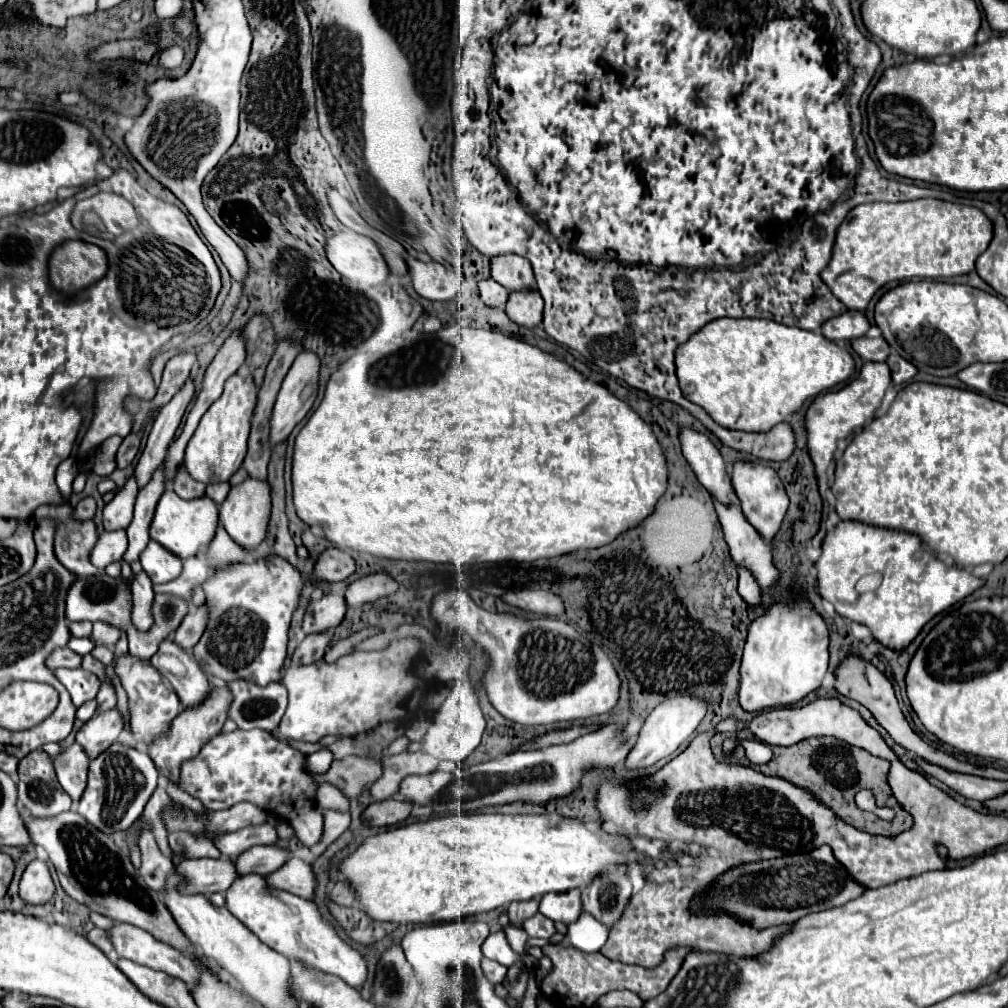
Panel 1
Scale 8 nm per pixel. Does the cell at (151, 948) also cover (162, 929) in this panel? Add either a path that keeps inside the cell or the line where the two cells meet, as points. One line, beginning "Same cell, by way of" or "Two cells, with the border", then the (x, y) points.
Two cells, with the border (121, 923), (131, 924), (133, 927), (150, 932), (161, 943), (169, 944), (169, 947), (176, 948), (177, 951), (183, 952), (191, 959)

